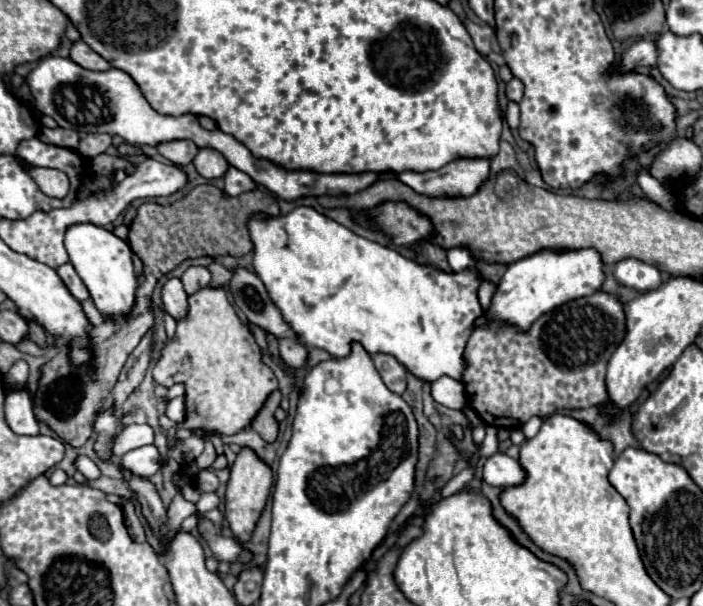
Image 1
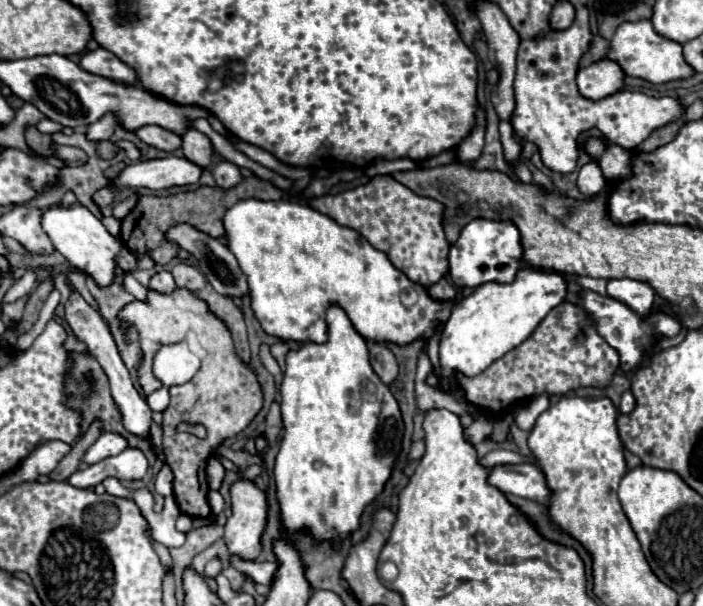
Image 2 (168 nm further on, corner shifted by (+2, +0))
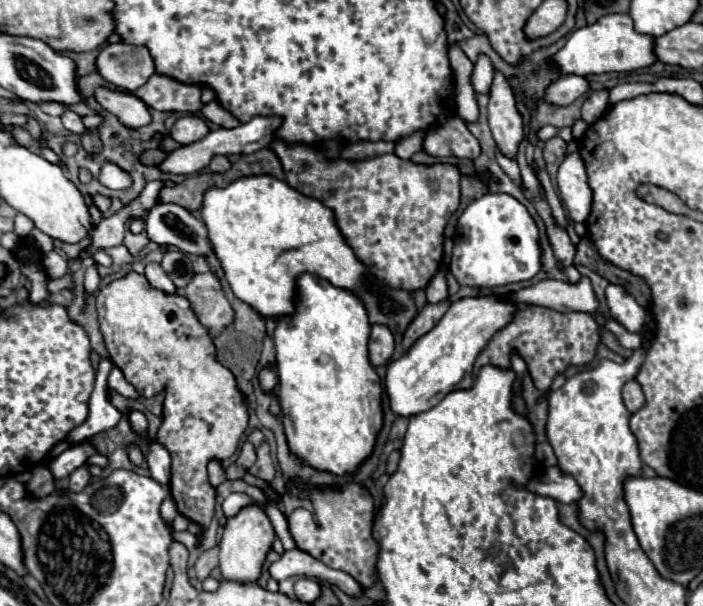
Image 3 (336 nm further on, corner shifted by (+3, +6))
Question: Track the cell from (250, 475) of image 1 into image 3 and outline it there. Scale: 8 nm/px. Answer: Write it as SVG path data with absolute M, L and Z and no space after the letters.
M246 505L242 507L234 517L228 519L224 527L224 535L220 539L220 571L222 577L228 581L244 581L254 583L260 577L262 563L266 559L266 553L272 547L274 541L274 527L268 519L268 515L258 505Z

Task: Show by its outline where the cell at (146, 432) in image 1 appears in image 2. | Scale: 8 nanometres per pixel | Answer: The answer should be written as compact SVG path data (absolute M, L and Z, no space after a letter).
M103 433L83 455L83 463L87 465L93 465L97 461L103 461L107 457L113 457L113 455L119 455L123 449L127 447L127 441L117 435L117 433Z

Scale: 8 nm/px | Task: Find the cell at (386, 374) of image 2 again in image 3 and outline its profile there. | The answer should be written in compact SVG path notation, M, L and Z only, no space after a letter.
M372 325L370 333L370 363L374 367L386 365L394 353L394 337L388 327Z

